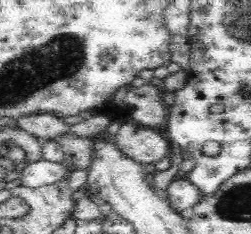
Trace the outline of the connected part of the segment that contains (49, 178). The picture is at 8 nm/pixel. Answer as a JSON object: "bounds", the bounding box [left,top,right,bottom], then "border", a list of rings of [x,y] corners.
{"bounds":[16,158,64,188],"border":[[[43,158],[36,162],[29,162],[18,174],[16,182],[18,182],[18,186],[26,188],[40,188],[61,179],[64,171],[64,161],[52,162]]]}

